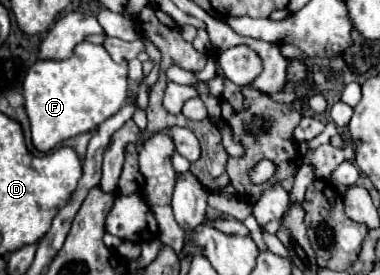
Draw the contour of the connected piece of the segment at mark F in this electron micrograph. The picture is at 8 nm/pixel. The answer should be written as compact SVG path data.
M82 41L78 45L78 53L68 59L38 59L26 79L24 79L24 99L26 99L26 113L32 125L32 143L38 151L46 153L52 151L62 141L76 137L86 131L98 129L102 121L112 117L128 99L128 63L116 63L104 45L94 45L90 41Z

